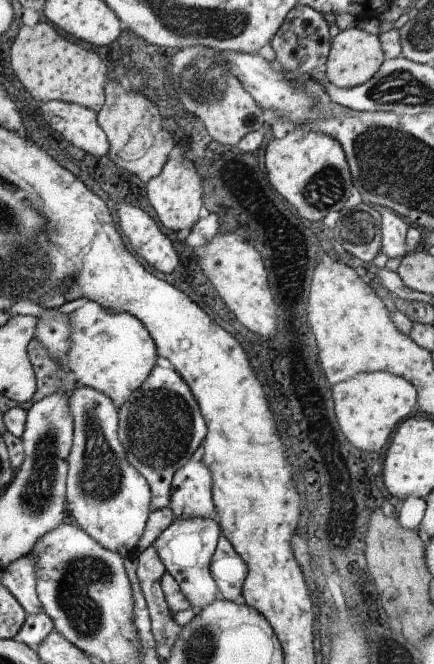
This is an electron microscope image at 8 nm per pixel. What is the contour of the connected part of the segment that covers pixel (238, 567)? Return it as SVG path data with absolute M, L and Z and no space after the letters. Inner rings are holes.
M223 535L219 538L210 568L219 588L219 598L234 603L243 592L248 567L230 540Z

